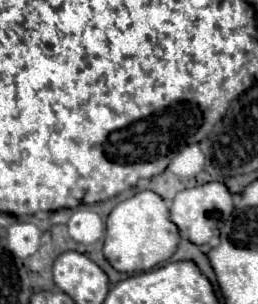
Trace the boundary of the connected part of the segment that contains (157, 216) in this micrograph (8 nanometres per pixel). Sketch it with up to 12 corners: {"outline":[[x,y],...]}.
{"outline":[[155,192],[119,202],[103,254],[147,272],[175,254],[179,230]]}

